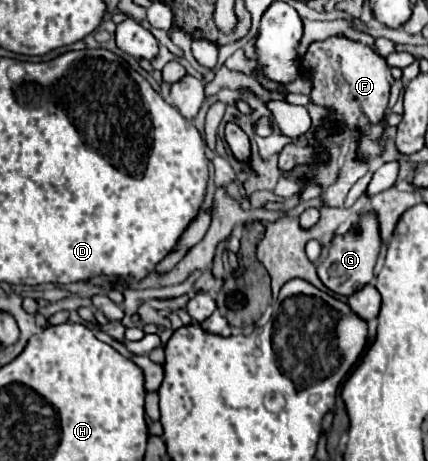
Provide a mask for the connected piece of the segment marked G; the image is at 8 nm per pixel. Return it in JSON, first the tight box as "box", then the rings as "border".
{"box":[318,209,380,295],"border":[[[374,209],[368,213],[362,213],[356,223],[348,227],[344,235],[334,235],[326,259],[318,265],[318,277],[320,281],[334,293],[338,295],[352,295],[358,289],[362,289],[366,283],[372,281],[374,277],[374,267],[380,255],[380,227],[378,227],[378,215]]]}

